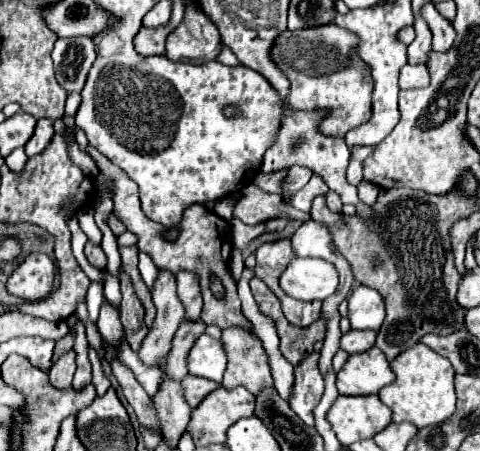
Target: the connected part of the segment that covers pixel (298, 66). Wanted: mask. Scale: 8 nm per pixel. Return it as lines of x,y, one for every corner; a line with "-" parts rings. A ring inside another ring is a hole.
334,24
314,26
306,30
284,30
270,50
272,62
290,80
290,94
286,98
286,114
298,110
330,110
330,116
320,124
320,132
326,136
345,137
348,130
364,124
370,118
370,94
372,76
370,70
358,60
354,46
358,38

